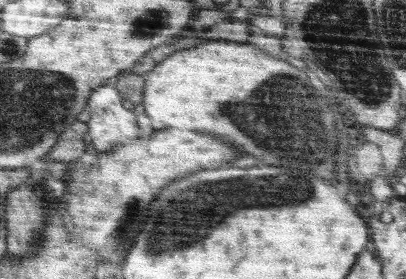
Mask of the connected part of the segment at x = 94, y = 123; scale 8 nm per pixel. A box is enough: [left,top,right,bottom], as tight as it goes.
[86,85,139,153]

